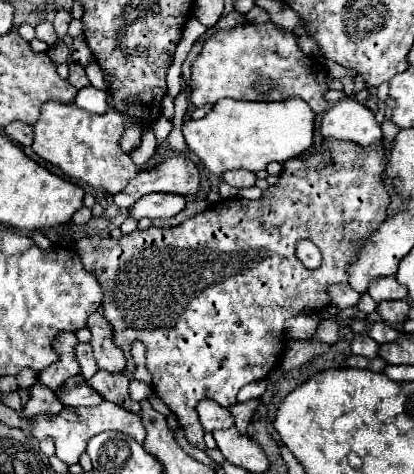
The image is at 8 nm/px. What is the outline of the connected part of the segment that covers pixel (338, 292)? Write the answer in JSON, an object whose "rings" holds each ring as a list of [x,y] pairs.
{"rings":[[[342,284],[342,286],[330,286],[328,294],[330,294],[332,304],[334,304],[338,310],[352,308],[352,306],[356,306],[358,300],[360,300],[360,294],[358,294],[354,288],[350,288],[348,284]]]}

